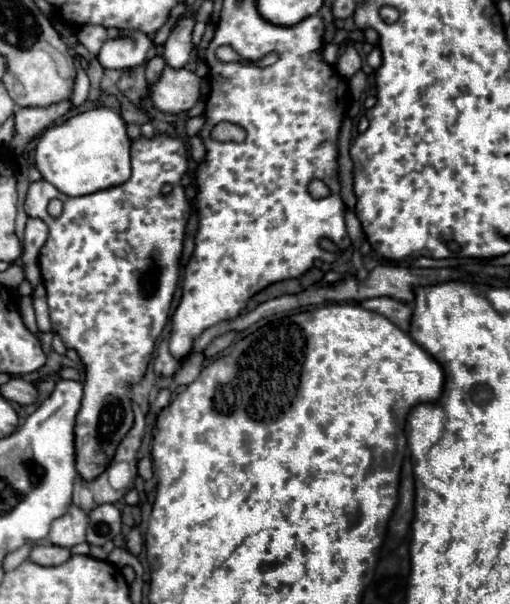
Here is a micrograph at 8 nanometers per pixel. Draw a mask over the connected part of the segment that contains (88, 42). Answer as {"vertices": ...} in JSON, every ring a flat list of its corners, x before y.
{"vertices":[[84,25,78,29,78,39,92,55,96,55,102,43,108,39,108,31,100,25]]}

